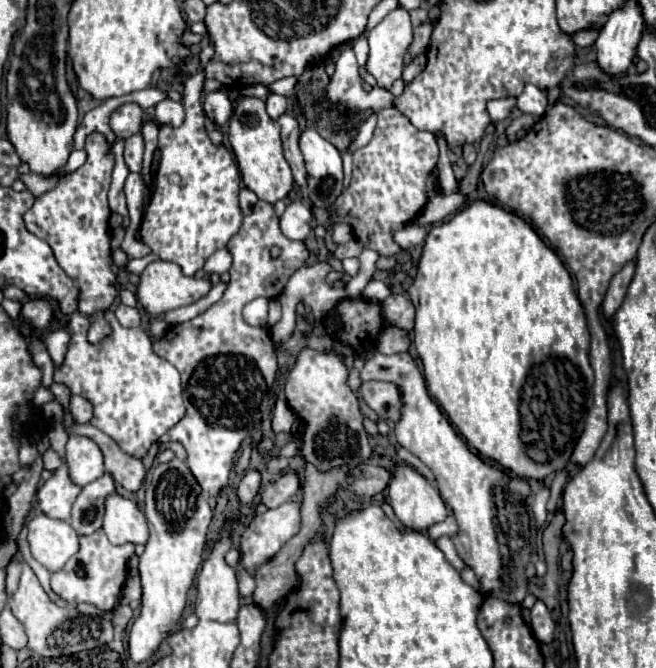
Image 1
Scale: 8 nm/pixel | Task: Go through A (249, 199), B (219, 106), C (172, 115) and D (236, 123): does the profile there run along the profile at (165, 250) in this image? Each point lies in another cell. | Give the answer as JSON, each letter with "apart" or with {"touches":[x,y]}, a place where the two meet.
{"A":{"touches":[238,201]},"B":{"touches":[203,108]},"C":{"touches":[183,118]},"D":{"touches":[236,164]}}

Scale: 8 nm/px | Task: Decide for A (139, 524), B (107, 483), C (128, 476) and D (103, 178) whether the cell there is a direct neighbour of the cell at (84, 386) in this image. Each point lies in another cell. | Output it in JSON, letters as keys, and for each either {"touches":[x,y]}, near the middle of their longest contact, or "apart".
{"A":"apart","B":"apart","C":{"touches":[115,441]},"D":{"touches":[90,326]}}

